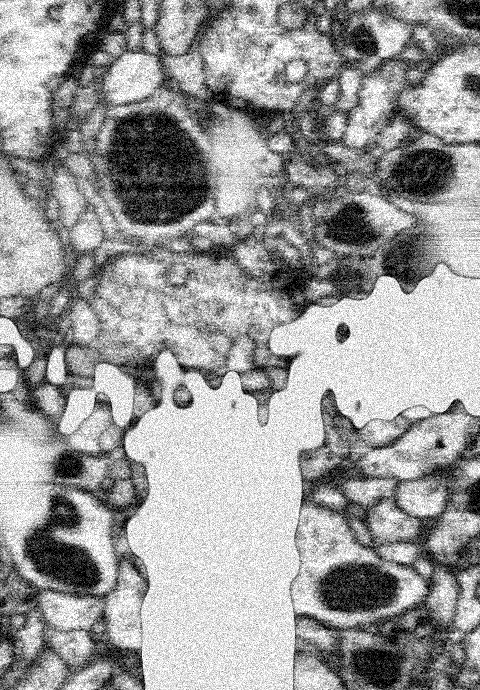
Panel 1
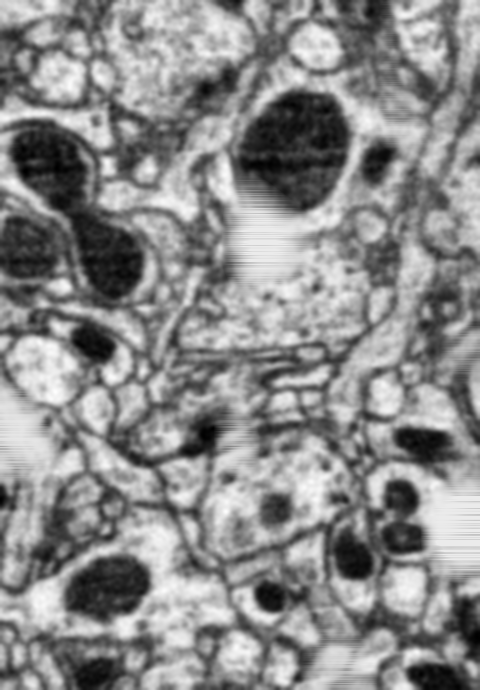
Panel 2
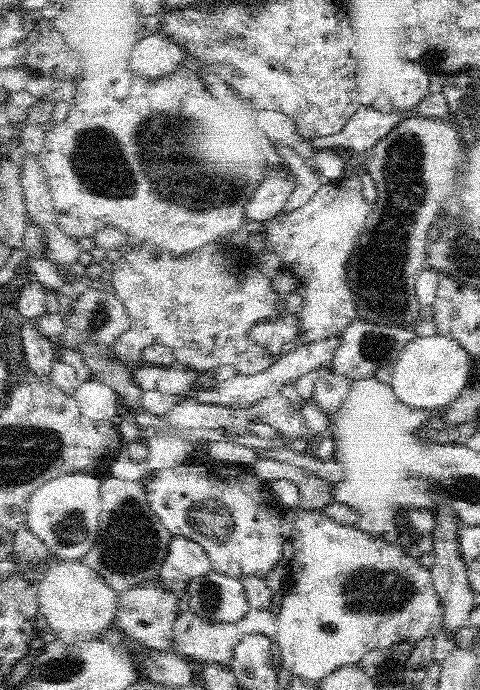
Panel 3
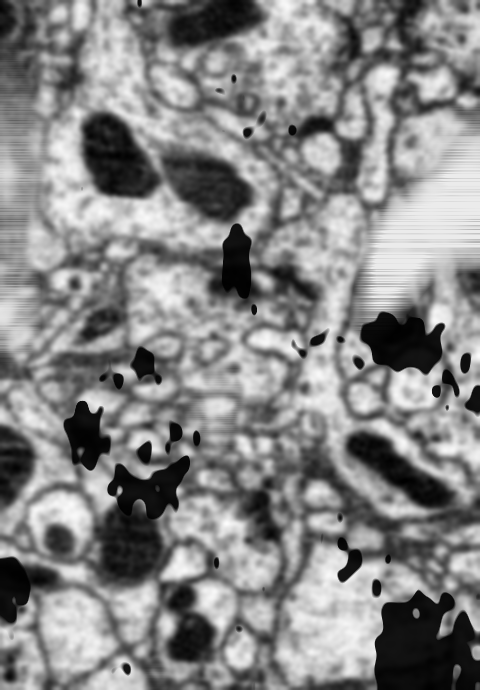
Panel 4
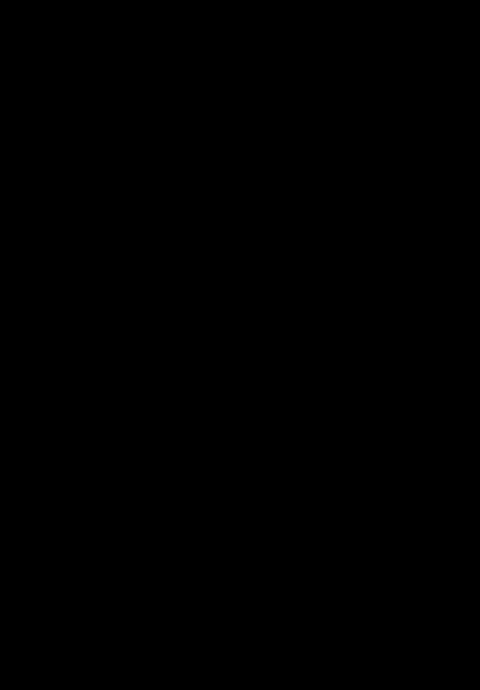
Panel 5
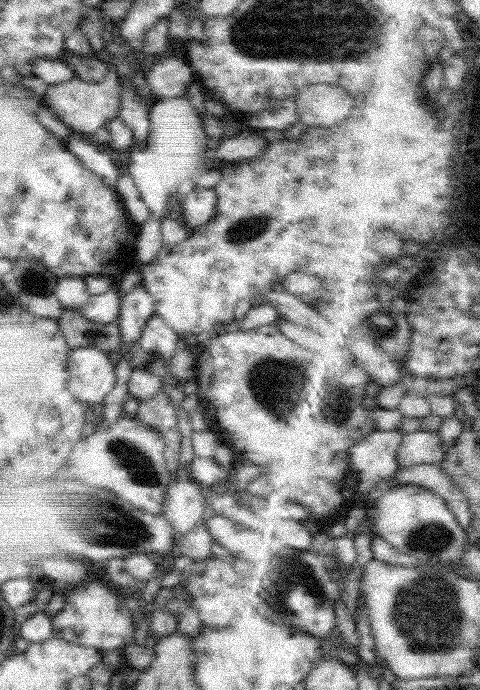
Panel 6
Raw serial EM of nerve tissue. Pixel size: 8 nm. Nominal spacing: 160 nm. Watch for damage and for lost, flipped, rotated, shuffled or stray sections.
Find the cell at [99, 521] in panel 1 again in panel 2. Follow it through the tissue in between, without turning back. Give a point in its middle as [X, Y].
[412, 511]

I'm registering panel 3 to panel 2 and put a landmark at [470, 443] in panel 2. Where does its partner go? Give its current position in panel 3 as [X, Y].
[11, 439]

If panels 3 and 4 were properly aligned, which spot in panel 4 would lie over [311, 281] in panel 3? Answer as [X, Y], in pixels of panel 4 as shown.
[322, 289]

